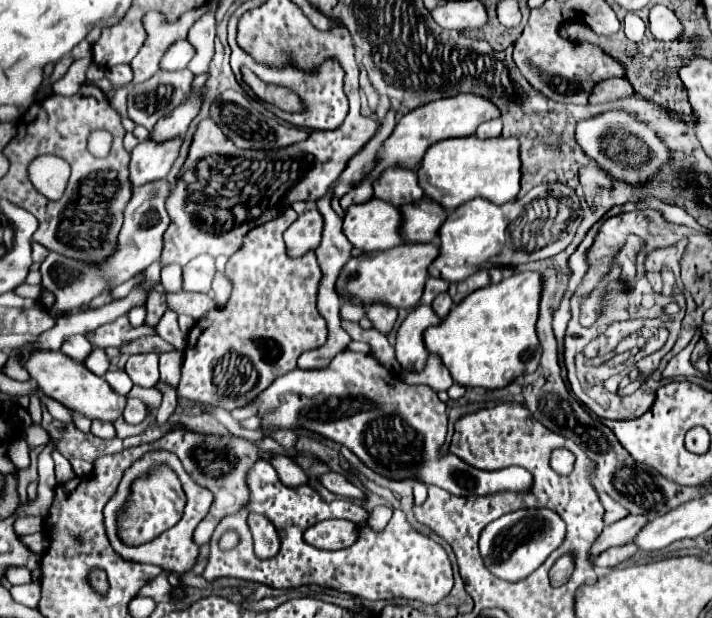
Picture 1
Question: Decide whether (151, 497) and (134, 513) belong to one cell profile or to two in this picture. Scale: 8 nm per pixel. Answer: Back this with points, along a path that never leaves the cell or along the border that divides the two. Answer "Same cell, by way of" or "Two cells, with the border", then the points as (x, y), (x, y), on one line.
Same cell, by way of (144, 506)

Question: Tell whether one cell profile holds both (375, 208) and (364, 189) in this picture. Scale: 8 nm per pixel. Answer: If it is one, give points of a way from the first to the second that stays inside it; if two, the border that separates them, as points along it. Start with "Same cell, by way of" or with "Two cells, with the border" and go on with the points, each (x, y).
Two cells, with the border (346, 211), (348, 210), (348, 207), (350, 207), (350, 205), (365, 203), (366, 201), (369, 201), (370, 199), (372, 199), (372, 197), (374, 197)

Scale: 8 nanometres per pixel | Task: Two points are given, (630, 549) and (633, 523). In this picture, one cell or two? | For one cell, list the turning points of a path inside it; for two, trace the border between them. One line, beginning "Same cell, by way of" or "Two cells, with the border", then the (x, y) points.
Two cells, with the border (594, 559), (602, 551), (605, 551), (610, 547), (627, 545), (628, 543), (634, 542)

